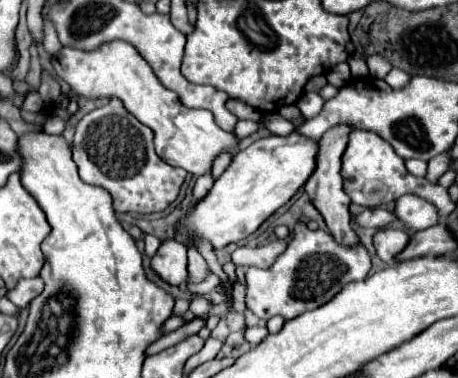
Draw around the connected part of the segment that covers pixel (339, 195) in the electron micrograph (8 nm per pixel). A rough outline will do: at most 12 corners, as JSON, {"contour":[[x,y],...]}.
{"contour":[[349,126],[319,142],[305,182],[315,208],[341,244],[359,242],[339,166]]}

